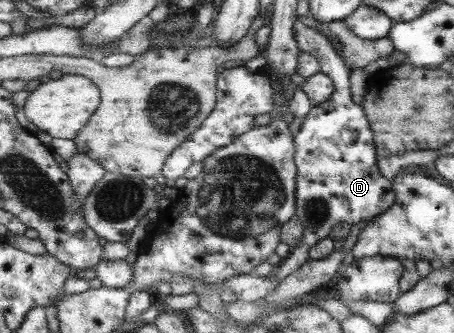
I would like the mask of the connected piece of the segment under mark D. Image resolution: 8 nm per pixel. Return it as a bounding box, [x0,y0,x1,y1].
[294,23,398,249]

